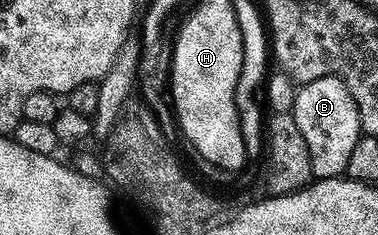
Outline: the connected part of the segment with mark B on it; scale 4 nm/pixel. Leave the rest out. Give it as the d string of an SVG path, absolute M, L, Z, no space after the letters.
M336 75L318 77L318 81L303 84L294 97L291 115L306 140L306 149L310 149L310 169L313 180L338 179L344 175L346 161L354 145L358 145L362 134L358 105L350 97L350 89Z

